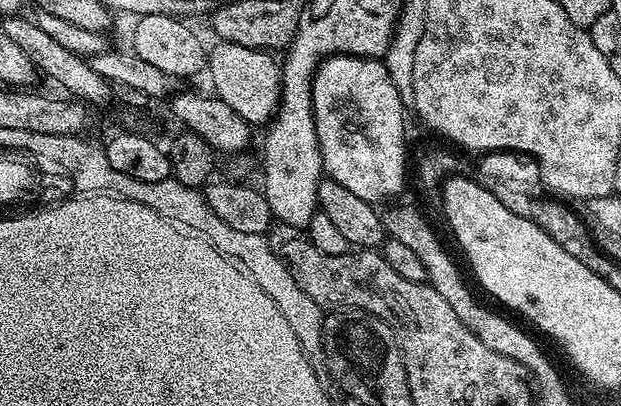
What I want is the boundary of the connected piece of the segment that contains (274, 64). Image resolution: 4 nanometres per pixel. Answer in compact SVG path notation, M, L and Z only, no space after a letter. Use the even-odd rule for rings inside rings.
M220 40L215 46L210 46L207 54L206 72L211 73L211 85L214 96L221 98L241 119L245 119L252 127L266 126L271 118L275 116L279 108L279 91L281 88L281 65L278 60L271 58L270 52L261 49L250 49L249 47L238 46L237 43Z

